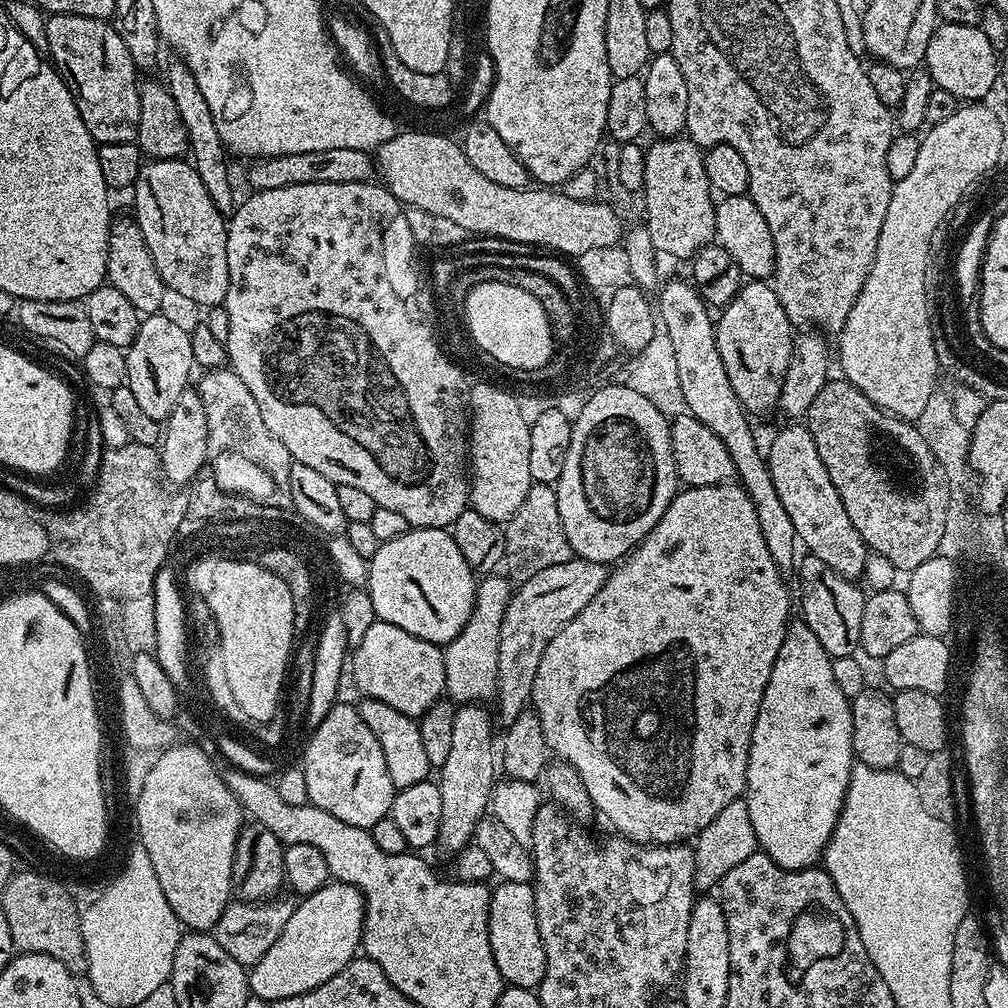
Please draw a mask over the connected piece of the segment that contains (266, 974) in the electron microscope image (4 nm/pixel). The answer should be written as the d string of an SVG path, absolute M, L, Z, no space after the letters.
M329 882L322 885L317 892L311 892L309 896L303 897L299 902L301 904L297 903L293 907L286 926L282 926L282 934L278 934L274 946L270 946L270 950L266 950L266 954L262 954L262 958L258 958L258 962L251 965L248 972L249 993L257 996L259 1000L271 1002L282 998L294 998L294 994L306 994L306 990L314 990L318 986L322 986L322 982L330 982L330 978L334 978L334 974L341 972L351 960L357 959L358 953L361 951L364 938L364 896L354 886L339 882Z

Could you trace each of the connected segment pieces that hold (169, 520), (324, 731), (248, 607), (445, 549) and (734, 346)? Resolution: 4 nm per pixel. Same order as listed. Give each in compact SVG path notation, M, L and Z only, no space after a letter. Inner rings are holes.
M135 442L105 448L100 473L89 492L92 493L81 508L72 508L69 512L52 510L42 520L51 559L69 568L78 579L85 580L89 593L100 588L100 592L120 592L120 596L144 596L144 592L148 592L148 584L154 585L159 568L166 562L178 528L186 517L189 493L173 490L165 483L160 471L160 453L153 445Z
M337 702L311 731L302 761L309 801L326 810L326 814L350 822L350 826L372 829L374 822L391 813L392 799L398 789L390 782L382 746L378 746L378 738L370 734L370 726L362 722L359 707L355 703Z
M240 561L239 564L223 564L223 566L214 566L210 570L212 576L212 585L206 588L208 601L213 606L214 616L218 618L220 632L222 633L223 650L221 652L222 663L228 668L228 680L232 680L232 692L236 692L236 700L244 704L244 712L248 712L248 718L266 718L271 721L275 708L280 704L280 691L284 688L284 675L290 672L290 657L293 655L292 635L294 634L294 598L290 598L290 590L286 590L286 582L278 578L270 570L266 570L258 564L252 564L249 561Z
M412 528L406 534L381 544L372 560L367 561L368 584L366 591L374 602L377 620L385 620L414 638L422 638L431 644L449 644L466 626L476 601L477 577L462 558L462 550L454 542L451 531L443 528Z
M749 279L721 312L724 313L715 321L716 345L738 402L749 414L768 412L771 408L773 411L780 403L794 339L792 323L786 318L786 310L782 310L782 302L778 302L776 289L763 280Z

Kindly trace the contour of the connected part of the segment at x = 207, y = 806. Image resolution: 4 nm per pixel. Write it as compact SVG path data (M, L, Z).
M177 742L163 749L147 765L134 796L136 828L140 831L139 847L144 848L146 854L150 854L150 862L154 862L154 874L158 874L158 882L162 882L162 894L166 894L170 910L174 910L185 929L208 932L215 929L234 892L232 863L246 813L230 786L226 786L221 769L212 765L213 757L199 743L191 743Z

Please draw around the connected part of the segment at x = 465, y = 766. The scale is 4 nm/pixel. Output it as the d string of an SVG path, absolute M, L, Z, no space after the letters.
M483 703L461 704L454 714L450 755L438 770L442 794L442 822L438 826L436 844L449 854L461 852L473 843L476 824L486 816L492 802L492 793L498 783L498 752L492 749L494 716Z

